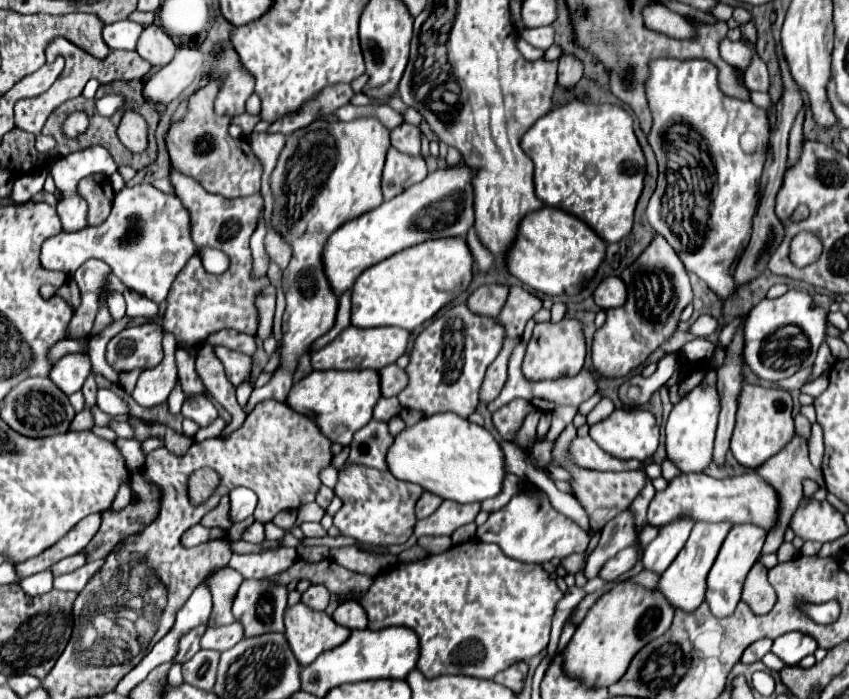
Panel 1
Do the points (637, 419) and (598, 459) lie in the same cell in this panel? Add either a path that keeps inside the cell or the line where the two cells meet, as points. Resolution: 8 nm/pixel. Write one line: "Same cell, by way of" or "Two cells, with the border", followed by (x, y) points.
Two cells, with the border (589, 435), (608, 454), (619, 459), (636, 459), (642, 462)

